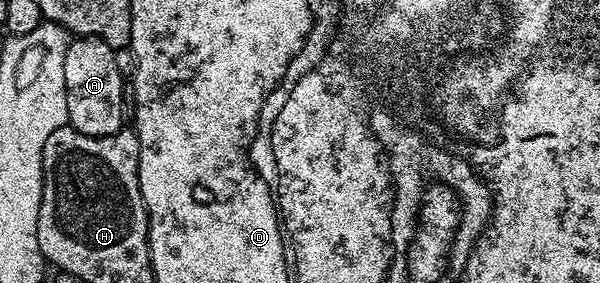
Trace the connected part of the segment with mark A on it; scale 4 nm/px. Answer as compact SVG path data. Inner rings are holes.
M80 36L75 37L68 45L66 52L66 88L67 88L67 112L68 112L68 121L71 127L74 127L82 134L86 134L88 137L106 137L112 136L116 132L123 129L124 124L124 88L126 92L126 80L124 84L124 78L116 58L118 56L117 51L110 47L109 44L104 40L100 39L97 36Z

